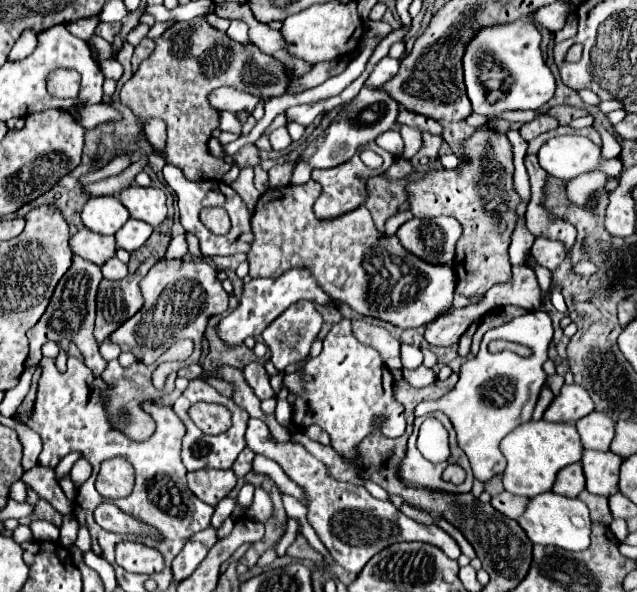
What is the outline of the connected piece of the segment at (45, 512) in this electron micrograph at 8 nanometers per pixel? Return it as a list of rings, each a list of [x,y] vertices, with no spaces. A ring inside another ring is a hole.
[[[38,500],[38,504],[34,506],[34,514],[30,518],[22,518],[20,524],[30,524],[32,520],[48,520],[56,526],[62,524],[62,514],[58,514],[46,500]]]

